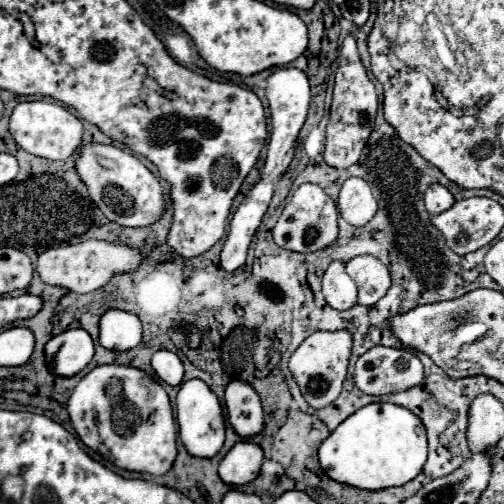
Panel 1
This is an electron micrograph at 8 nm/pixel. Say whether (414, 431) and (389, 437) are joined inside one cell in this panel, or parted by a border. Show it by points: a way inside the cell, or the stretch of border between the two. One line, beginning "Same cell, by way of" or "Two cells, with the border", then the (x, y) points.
Same cell, by way of (402, 438)

